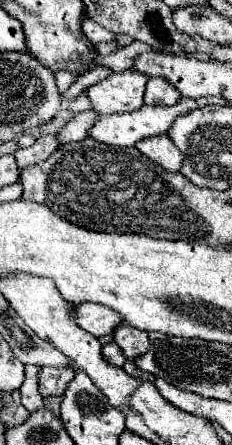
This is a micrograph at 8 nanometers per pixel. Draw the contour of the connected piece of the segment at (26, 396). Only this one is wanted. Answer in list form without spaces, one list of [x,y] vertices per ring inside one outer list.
[[[27,365],[25,367],[25,381],[21,385],[21,403],[29,409],[29,411],[37,411],[43,407],[43,397],[39,393],[39,385],[37,385],[37,373],[41,371],[39,365]]]

